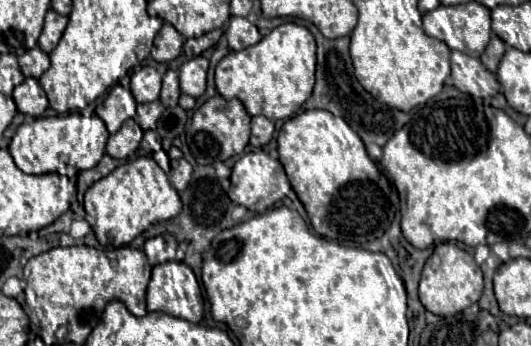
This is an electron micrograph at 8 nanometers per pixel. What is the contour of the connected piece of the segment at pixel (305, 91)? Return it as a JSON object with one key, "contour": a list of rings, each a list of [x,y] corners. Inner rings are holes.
{"contour":[[[286,22],[276,26],[268,36],[264,36],[258,44],[248,46],[240,52],[228,52],[216,66],[216,88],[226,98],[238,98],[246,106],[250,116],[266,116],[270,120],[284,120],[294,116],[300,106],[310,98],[315,84],[316,41],[308,28],[298,26],[294,22]]]}

